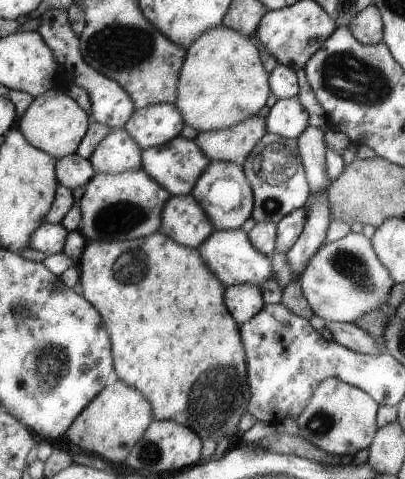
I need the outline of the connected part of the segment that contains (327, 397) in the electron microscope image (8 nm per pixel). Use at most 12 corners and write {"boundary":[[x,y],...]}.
{"boundary":[[325,378],[295,418],[316,448],[368,448],[379,404]]}

